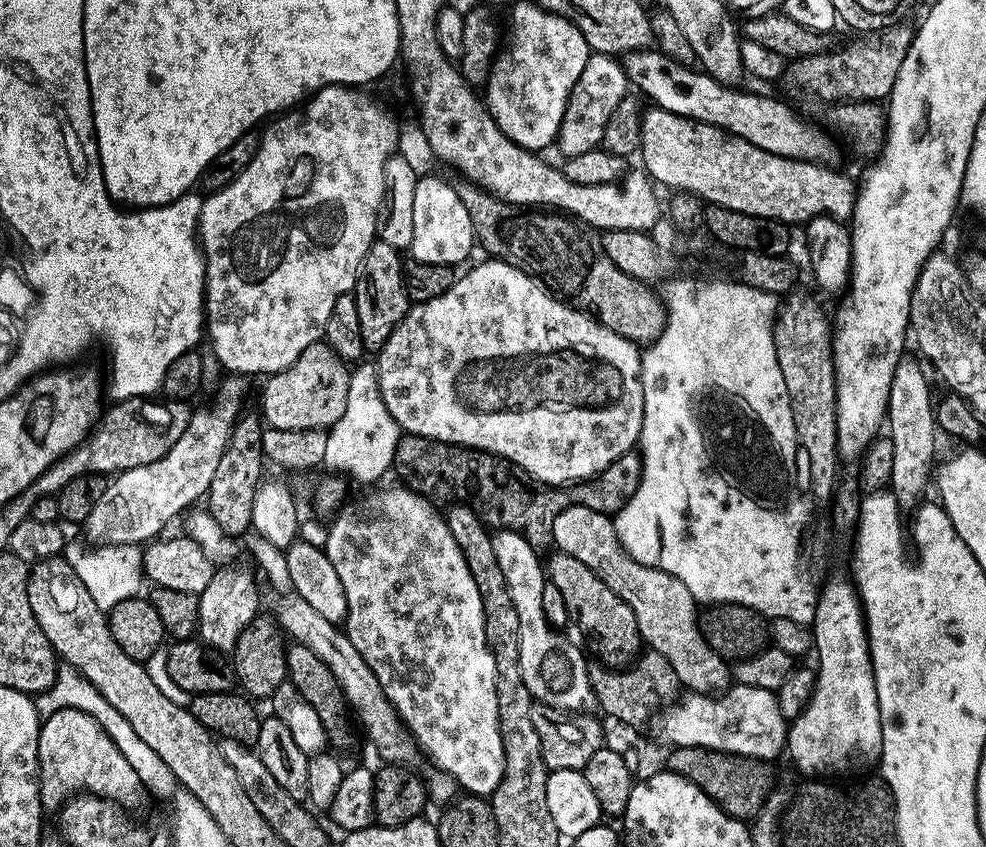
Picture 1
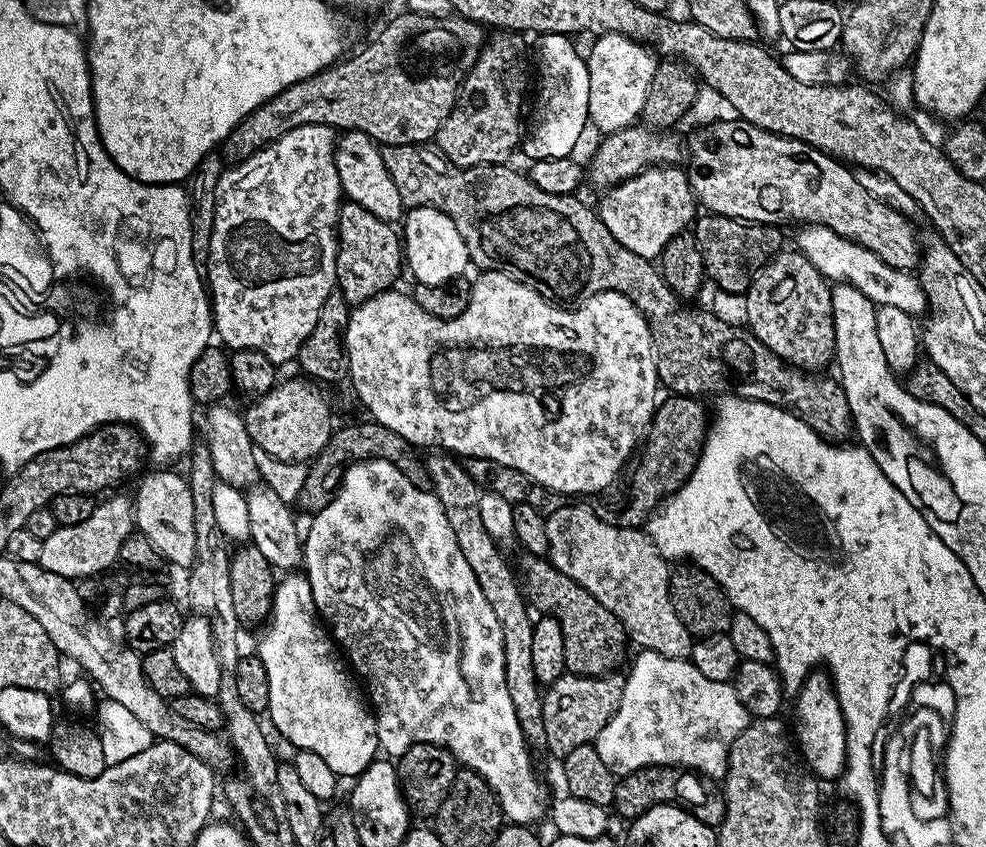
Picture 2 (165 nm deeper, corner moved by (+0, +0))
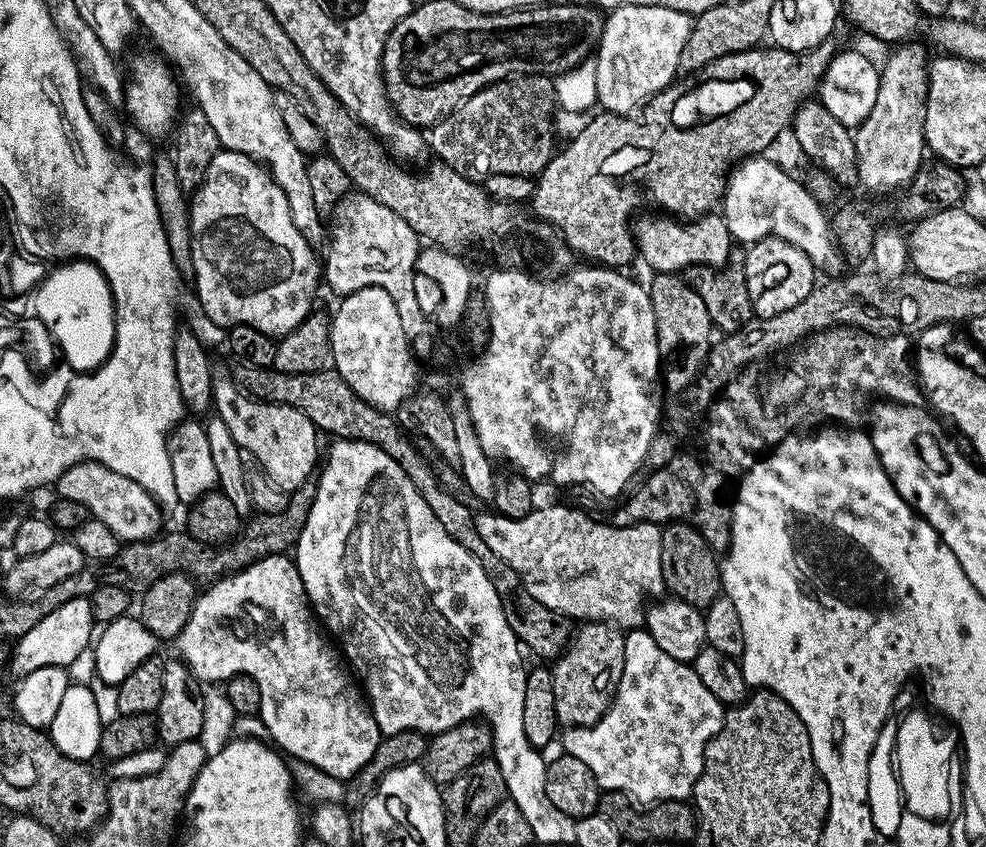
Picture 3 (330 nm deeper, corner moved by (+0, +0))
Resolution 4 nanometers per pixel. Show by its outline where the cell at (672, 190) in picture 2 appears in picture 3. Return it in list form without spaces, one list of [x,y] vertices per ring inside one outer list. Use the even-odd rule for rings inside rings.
[[[664,214],[656,215],[660,216],[641,215],[634,224],[639,259],[641,261],[644,259],[653,268],[651,270],[653,273],[680,274],[695,264],[718,268],[728,263],[734,241],[728,233],[723,215],[705,214],[689,219],[687,222],[669,218]]]

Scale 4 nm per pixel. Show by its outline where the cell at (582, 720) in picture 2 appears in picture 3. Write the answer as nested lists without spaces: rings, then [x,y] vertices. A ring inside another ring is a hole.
[[[584,622],[577,628],[580,629],[577,632],[575,629],[568,647],[551,665],[556,723],[564,728],[588,728],[604,717],[612,704],[612,699],[616,697],[616,687],[622,678],[624,665],[625,633],[621,629],[607,622]]]

